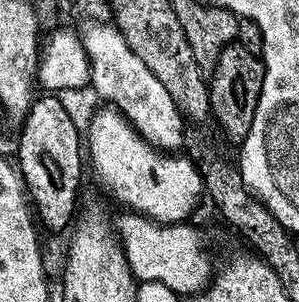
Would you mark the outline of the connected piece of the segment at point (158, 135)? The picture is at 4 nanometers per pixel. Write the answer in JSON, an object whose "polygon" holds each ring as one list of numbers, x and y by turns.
{"polygon":[[89,21,79,30,79,38,89,59,90,86,107,100,122,116,132,124,142,139,155,148,177,151,183,143,185,121,151,70,127,45,118,28,110,22]]}

